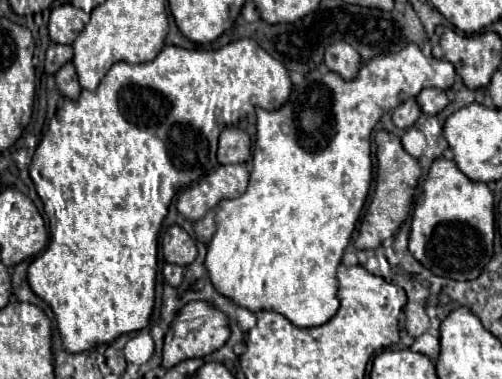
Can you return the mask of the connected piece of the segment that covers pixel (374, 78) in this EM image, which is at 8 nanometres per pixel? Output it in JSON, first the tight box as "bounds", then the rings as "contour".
{"bounds":[205,43,455,327],"contour":[[[411,43],[407,45],[403,51],[399,53],[391,53],[391,55],[377,55],[371,61],[361,65],[361,71],[357,75],[357,79],[353,81],[345,81],[341,79],[337,73],[331,73],[325,65],[319,65],[315,71],[311,71],[303,83],[293,87],[293,93],[289,97],[289,101],[277,109],[277,111],[267,111],[257,107],[257,141],[255,141],[255,149],[253,149],[253,169],[251,169],[251,177],[249,177],[249,187],[247,191],[237,197],[237,199],[223,199],[217,209],[215,209],[215,225],[217,231],[213,235],[213,241],[209,241],[207,245],[207,257],[205,257],[205,267],[209,271],[211,283],[213,287],[229,297],[233,303],[237,303],[239,307],[249,309],[251,313],[257,311],[275,311],[283,317],[287,317],[293,325],[297,327],[319,327],[323,323],[327,323],[339,309],[339,299],[337,299],[337,279],[335,279],[335,271],[337,265],[341,263],[343,251],[351,239],[351,233],[356,228],[361,217],[361,211],[367,200],[369,193],[369,185],[371,185],[371,131],[375,127],[375,123],[381,119],[383,115],[383,107],[387,107],[387,111],[395,109],[399,103],[407,101],[409,97],[417,97],[421,89],[425,87],[437,87],[437,89],[451,89],[455,83],[455,69],[449,61],[441,61],[441,59],[429,59],[421,53],[421,49]]]}

